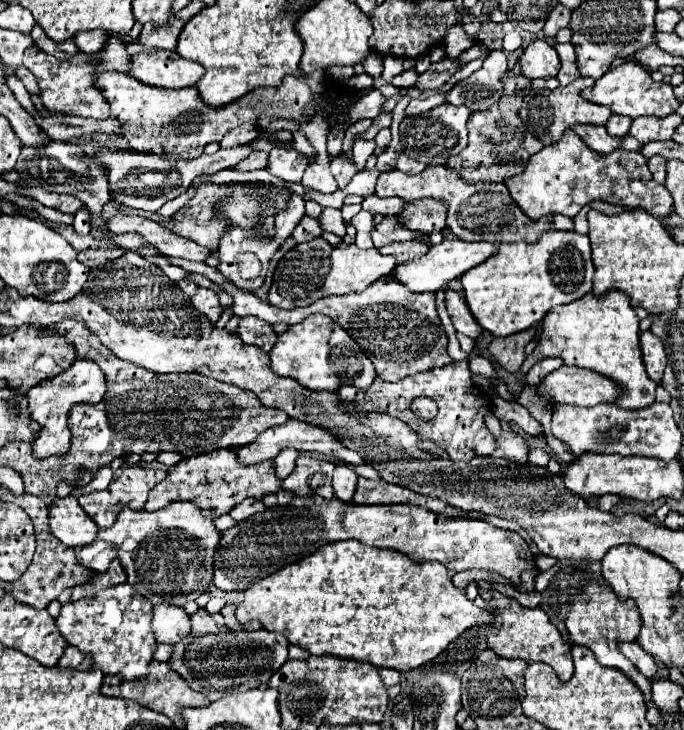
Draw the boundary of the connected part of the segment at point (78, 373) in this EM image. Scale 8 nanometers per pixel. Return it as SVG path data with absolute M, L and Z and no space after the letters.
M77 359L65 373L29 389L27 391L29 413L31 419L41 425L39 437L33 441L33 457L45 459L51 455L65 455L69 451L69 441L71 441L71 431L67 427L67 415L71 407L77 403L99 403L105 395L105 389L107 389L107 381L99 365L83 359Z

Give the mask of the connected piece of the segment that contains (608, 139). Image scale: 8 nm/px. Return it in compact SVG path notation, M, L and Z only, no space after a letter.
M575 125L573 131L587 143L587 147L599 155L609 155L617 151L623 143L623 137L611 137L605 127L597 125Z

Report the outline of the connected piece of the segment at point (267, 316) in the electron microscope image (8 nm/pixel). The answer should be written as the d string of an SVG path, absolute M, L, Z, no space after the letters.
M170 258L172 265L181 267L192 273L201 274L219 285L225 287L225 291L229 295L233 295L235 305L233 313L239 317L245 315L255 315L259 319L265 319L269 323L281 323L287 321L291 325L303 321L305 317L313 315L313 313L323 313L327 317L331 317L335 323L339 323L359 345L363 345L363 353L373 361L377 375L383 381L401 381L403 377L427 371L427 369L435 369L441 365L451 363L451 357L447 355L447 335L445 329L439 321L437 315L437 307L435 307L435 293L411 293L405 285L399 285L399 281L395 283L391 275L381 277L379 281L375 281L375 285L371 285L369 289L361 291L361 293L349 293L343 297L325 297L315 301L309 307L303 309L293 309L293 311L285 311L279 307L273 307L265 301L261 301L257 295L251 293L243 293L237 291L231 283L225 283L223 276L216 268L210 267L203 262L188 261L179 258Z

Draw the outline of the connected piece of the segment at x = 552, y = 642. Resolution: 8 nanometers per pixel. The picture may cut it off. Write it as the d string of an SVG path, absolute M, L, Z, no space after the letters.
M505 599L501 615L501 629L499 633L487 637L489 647L499 655L507 659L523 659L527 663L547 663L555 669L557 677L561 681L569 681L573 675L573 659L571 659L571 645L561 637L557 627L549 621L547 613L541 607L525 609L515 601Z

